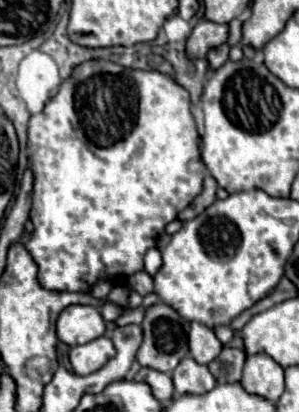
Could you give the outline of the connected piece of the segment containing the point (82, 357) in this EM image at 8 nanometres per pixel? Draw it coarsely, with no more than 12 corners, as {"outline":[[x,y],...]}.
{"outline":[[108,337],[70,347],[74,373],[98,371],[116,351]]}

